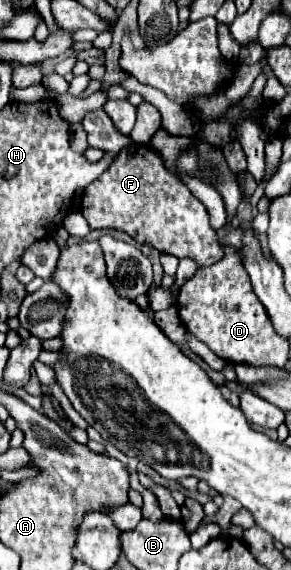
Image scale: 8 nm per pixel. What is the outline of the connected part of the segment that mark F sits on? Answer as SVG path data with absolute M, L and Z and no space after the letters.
M130 144L122 148L112 160L112 164L94 180L94 184L90 184L90 188L84 190L80 210L92 230L108 230L108 228L122 230L130 234L138 244L148 244L160 252L174 254L178 258L192 258L198 266L216 264L218 260L224 258L224 248L210 226L208 210L188 190L188 186L182 180L178 180L166 170L164 160L150 146Z

